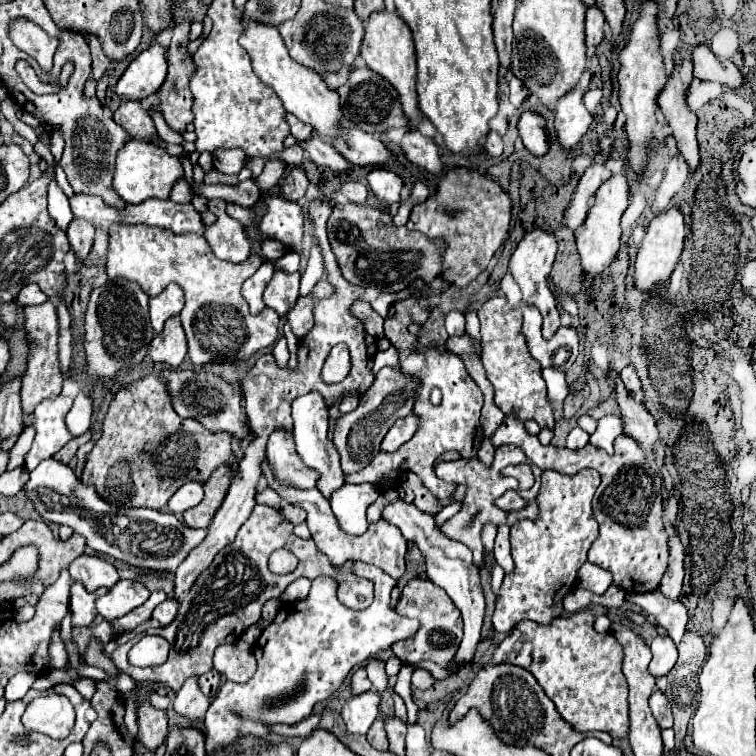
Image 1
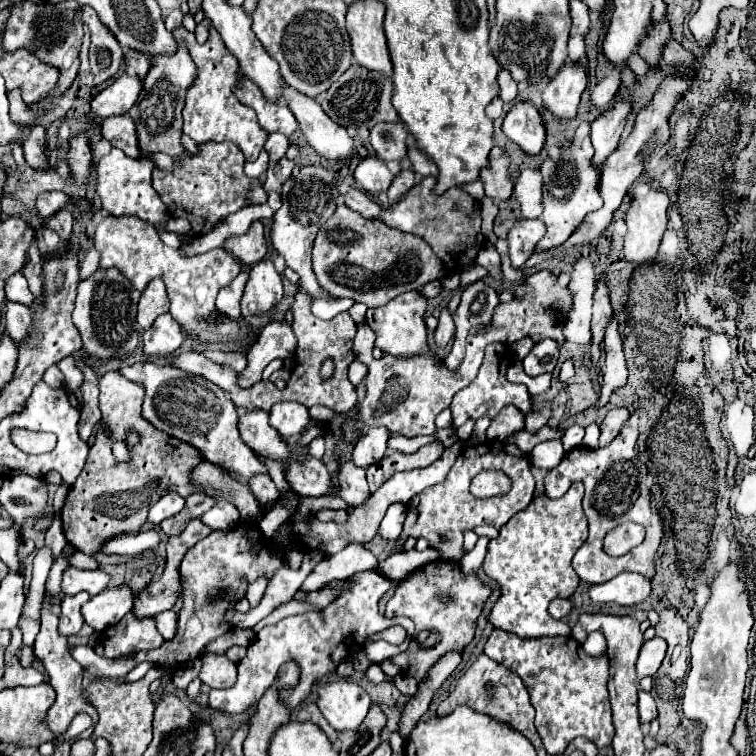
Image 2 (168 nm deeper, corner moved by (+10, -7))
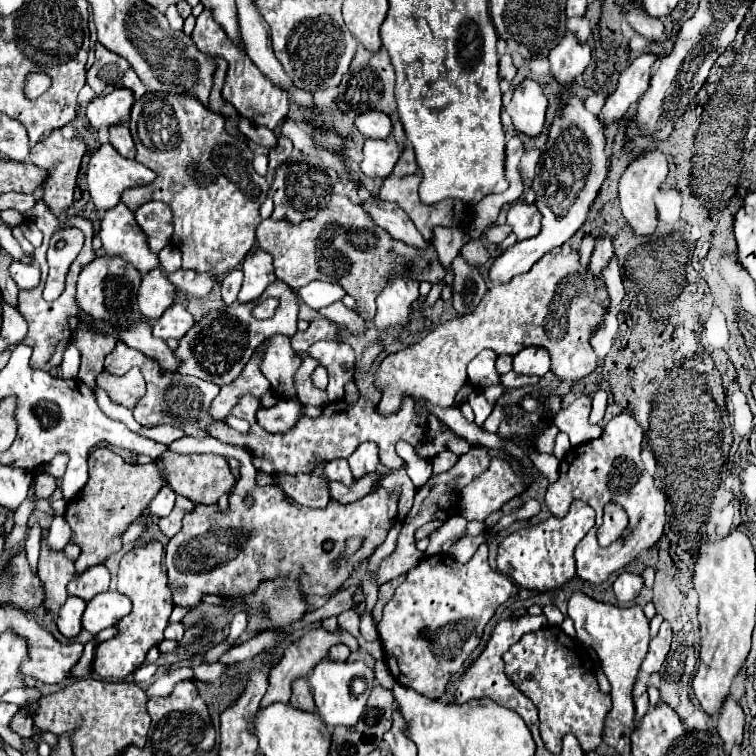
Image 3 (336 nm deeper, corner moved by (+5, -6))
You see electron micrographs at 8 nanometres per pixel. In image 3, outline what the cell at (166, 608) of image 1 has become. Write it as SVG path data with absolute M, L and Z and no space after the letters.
M182 621L168 623L168 627L166 627L166 631L164 631L164 637L166 637L166 639L180 641L180 639L184 637L184 623L182 623Z

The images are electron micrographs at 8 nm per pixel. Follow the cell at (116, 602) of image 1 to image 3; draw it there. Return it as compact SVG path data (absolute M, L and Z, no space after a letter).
M106 591L92 601L88 601L88 607L82 617L82 625L86 631L96 635L102 629L114 627L122 617L126 617L132 611L132 601L118 593L118 591Z

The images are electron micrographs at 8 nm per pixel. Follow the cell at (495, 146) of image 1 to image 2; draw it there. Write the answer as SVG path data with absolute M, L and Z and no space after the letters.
M495 146L491 150L491 166L483 170L481 174L481 182L485 186L485 196L493 198L493 200L509 200L513 194L513 184L511 178L507 176L509 170L509 154Z

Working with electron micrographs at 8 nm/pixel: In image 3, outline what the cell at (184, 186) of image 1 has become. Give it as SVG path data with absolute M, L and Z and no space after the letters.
M112 125L110 129L110 143L114 145L114 149L126 157L126 159L134 159L136 149L134 149L134 141L130 135L130 129L126 125Z

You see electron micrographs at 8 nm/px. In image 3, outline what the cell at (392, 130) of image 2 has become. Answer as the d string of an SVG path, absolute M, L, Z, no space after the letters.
M370 111L364 113L362 117L356 117L356 127L364 137L370 139L386 139L394 131L392 119L386 113L378 113L378 111Z

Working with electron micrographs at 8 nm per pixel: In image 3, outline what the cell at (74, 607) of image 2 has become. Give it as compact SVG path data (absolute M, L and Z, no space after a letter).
M68 597L66 605L60 609L60 619L58 619L58 629L64 637L74 639L82 631L82 615L86 609L86 601L80 597Z

